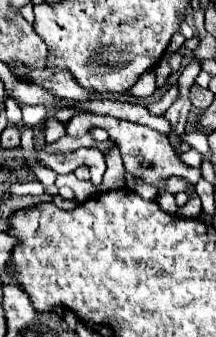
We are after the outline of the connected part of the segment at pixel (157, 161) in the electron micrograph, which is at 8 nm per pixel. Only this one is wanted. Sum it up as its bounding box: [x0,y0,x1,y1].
[67,114,199,188]

